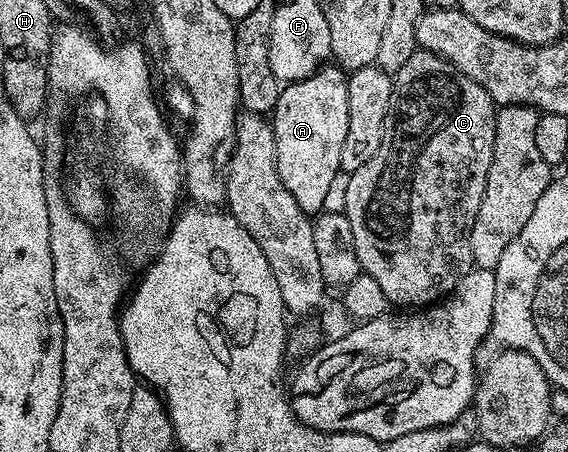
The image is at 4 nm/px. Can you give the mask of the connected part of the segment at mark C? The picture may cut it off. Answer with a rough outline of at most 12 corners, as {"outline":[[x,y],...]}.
{"outline":[[418,48],[349,174],[361,271],[428,307],[469,242],[498,106]]}

